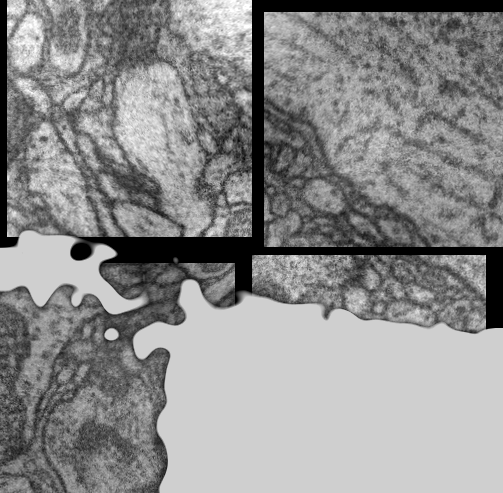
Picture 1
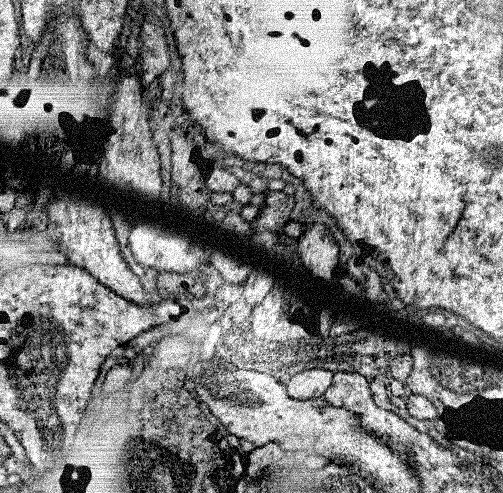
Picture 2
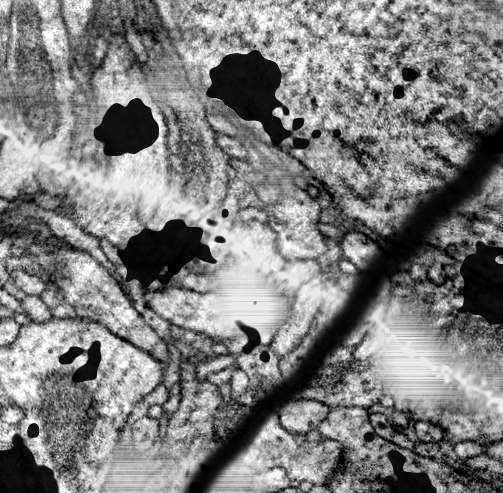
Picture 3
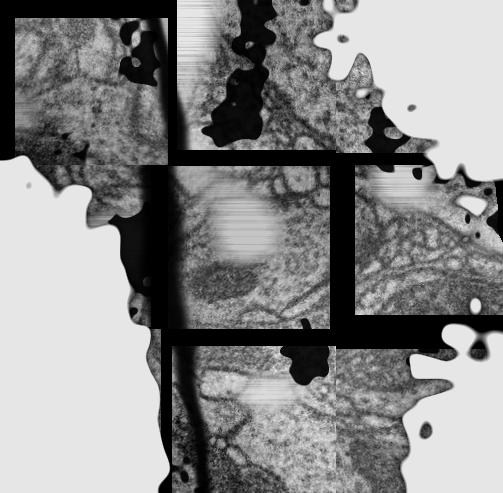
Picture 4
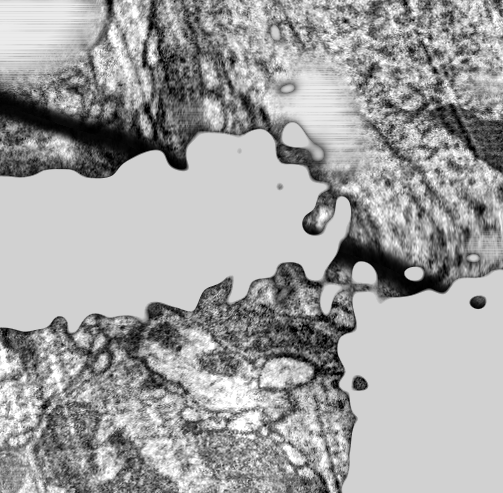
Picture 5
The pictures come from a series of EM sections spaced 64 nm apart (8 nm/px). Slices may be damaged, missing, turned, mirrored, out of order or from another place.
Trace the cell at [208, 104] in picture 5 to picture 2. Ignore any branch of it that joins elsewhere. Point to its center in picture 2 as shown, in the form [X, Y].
[219, 181]

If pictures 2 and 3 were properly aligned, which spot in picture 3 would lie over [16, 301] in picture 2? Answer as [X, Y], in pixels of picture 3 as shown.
[33, 352]

